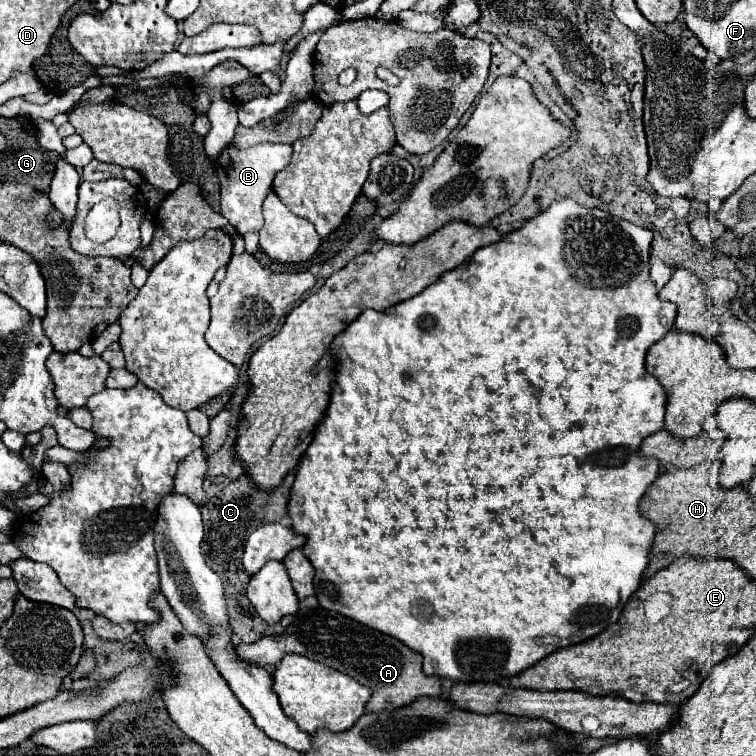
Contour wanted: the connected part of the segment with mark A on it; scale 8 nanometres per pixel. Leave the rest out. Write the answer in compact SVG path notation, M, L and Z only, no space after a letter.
M301 608L295 614L293 624L279 636L265 636L255 644L237 644L237 654L251 664L267 666L279 664L285 654L303 654L315 662L341 670L355 678L361 684L367 684L373 690L373 696L367 702L367 708L373 712L395 710L411 704L419 696L439 696L441 678L425 676L421 670L421 654L413 652L409 646L403 646L397 638L381 634L373 628L367 628L351 618L341 616L339 612L317 608Z

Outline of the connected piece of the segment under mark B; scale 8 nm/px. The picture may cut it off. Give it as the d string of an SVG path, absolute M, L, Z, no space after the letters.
M255 144L245 150L227 146L219 156L215 168L221 180L221 214L239 234L259 230L263 226L263 200L271 192L275 174L291 160L291 152L293 148L289 144Z

